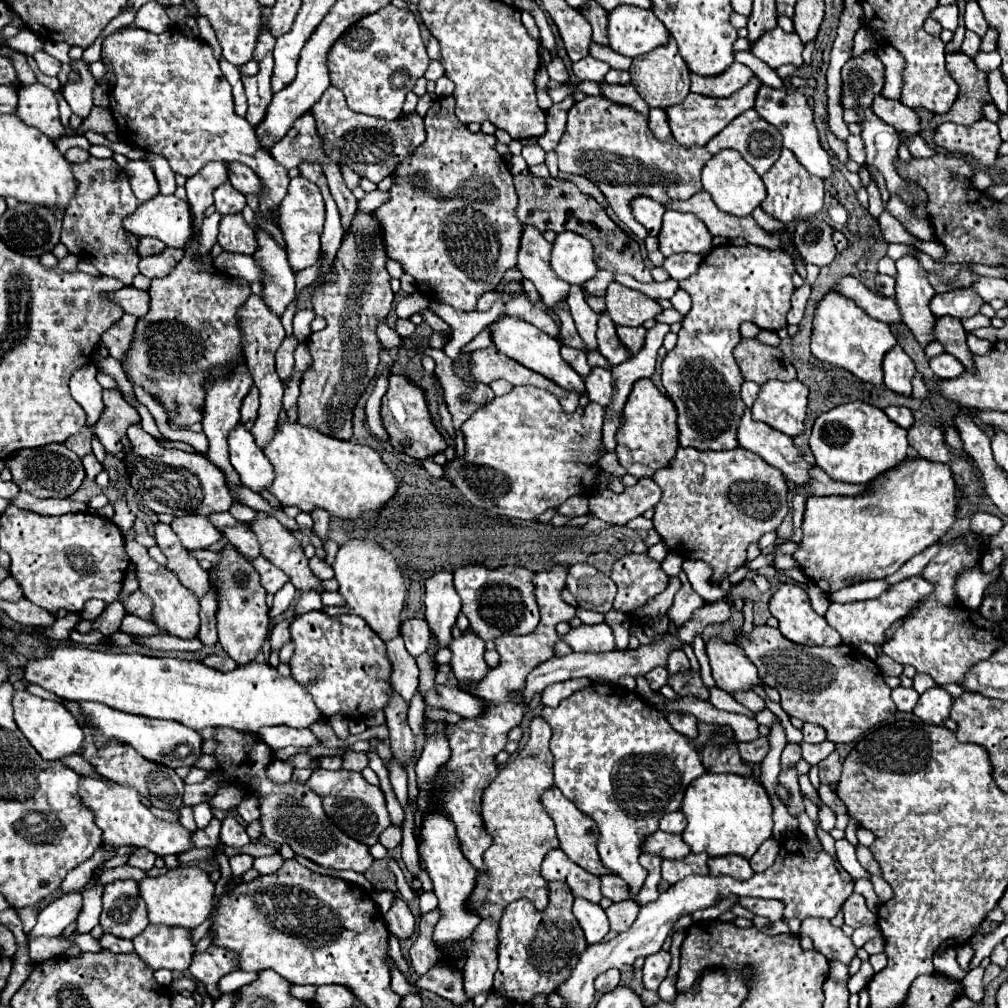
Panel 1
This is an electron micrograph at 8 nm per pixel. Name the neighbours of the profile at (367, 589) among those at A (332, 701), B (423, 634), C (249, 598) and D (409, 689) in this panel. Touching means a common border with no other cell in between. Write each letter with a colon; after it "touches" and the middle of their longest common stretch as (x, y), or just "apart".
A: touches (361, 618)
B: touches (401, 628)
C: apart
D: touches (393, 639)

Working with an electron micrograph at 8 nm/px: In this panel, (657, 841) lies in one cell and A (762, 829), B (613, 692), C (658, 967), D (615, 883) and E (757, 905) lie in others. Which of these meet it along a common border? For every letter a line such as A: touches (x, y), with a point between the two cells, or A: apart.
A: touches (686, 843)
B: touches (645, 837)
C: apart
D: apart
E: apart

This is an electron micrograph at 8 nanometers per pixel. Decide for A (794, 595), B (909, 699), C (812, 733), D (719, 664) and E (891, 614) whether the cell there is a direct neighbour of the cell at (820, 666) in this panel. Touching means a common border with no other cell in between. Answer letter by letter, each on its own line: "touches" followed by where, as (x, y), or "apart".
A: touches (804, 644)
B: touches (893, 701)
C: touches (818, 725)
D: touches (748, 659)
E: touches (849, 645)

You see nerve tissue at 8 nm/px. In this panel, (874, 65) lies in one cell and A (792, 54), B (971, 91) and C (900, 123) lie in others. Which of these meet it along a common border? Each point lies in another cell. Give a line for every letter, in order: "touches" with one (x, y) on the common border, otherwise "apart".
A: apart
B: apart
C: touches (873, 98)

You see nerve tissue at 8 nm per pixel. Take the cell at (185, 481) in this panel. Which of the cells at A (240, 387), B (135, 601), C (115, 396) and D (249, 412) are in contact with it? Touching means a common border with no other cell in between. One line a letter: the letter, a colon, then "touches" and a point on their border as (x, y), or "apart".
A: touches (220, 471)
B: apart
C: touches (129, 425)
D: apart

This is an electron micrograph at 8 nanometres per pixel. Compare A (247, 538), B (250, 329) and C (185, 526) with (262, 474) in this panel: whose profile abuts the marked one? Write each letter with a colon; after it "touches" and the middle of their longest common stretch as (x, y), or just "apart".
A: apart
B: touches (254, 440)
C: apart

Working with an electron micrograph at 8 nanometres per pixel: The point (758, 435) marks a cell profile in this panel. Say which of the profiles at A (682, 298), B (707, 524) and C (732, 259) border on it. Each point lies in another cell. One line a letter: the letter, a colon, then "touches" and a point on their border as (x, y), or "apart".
A: apart
B: touches (765, 461)
C: touches (738, 426)

